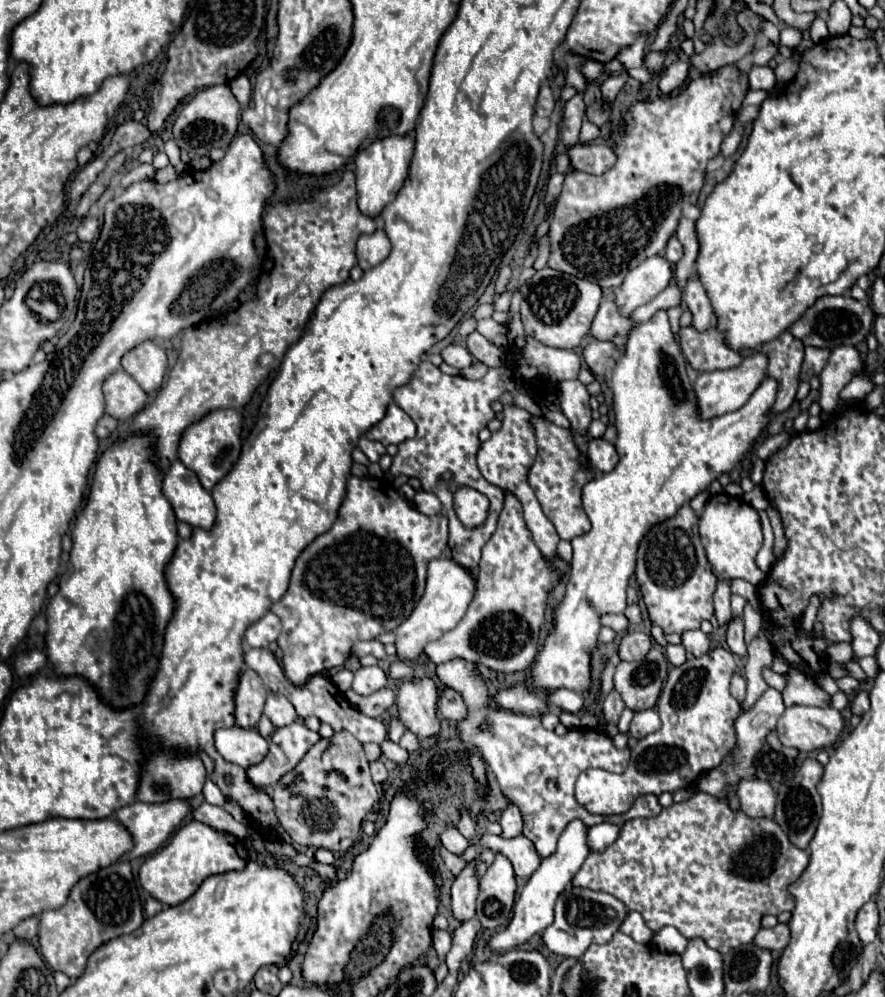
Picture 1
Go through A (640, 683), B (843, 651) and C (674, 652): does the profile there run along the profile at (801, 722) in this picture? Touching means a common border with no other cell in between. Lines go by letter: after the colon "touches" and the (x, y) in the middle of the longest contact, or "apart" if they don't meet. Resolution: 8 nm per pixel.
A: apart
B: apart
C: apart

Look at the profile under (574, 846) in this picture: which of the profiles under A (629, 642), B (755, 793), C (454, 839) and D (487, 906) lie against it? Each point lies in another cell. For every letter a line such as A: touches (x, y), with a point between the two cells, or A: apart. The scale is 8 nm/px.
A: apart
B: apart
C: apart
D: touches (508, 922)

